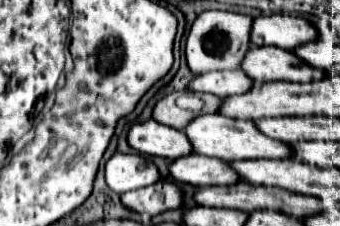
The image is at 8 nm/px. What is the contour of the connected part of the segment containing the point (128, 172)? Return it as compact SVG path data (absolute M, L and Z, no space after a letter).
M116 152L106 162L106 182L110 190L124 194L128 190L144 188L160 180L160 172L154 162L140 154L120 154Z

